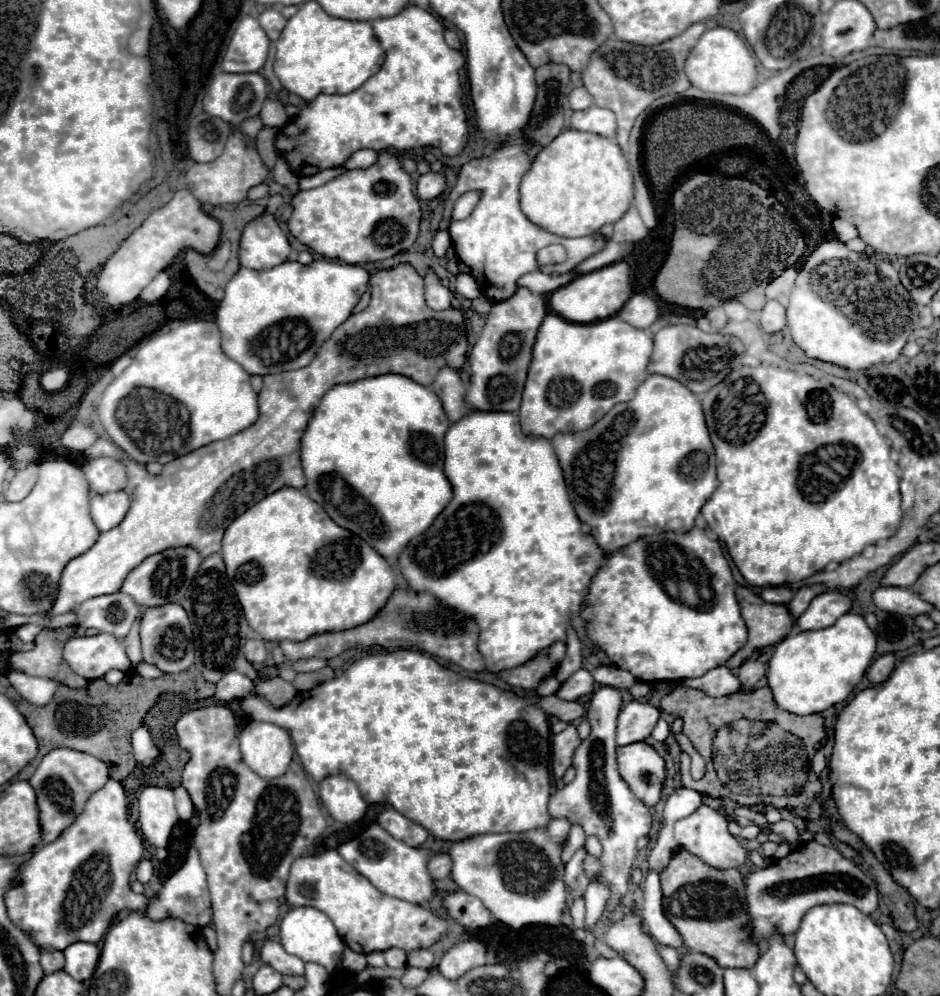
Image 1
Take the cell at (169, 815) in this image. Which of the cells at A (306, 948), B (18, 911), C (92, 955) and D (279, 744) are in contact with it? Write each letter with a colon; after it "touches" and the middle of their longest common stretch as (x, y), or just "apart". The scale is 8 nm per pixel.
A: apart
B: touches (139, 832)
C: apart
D: apart

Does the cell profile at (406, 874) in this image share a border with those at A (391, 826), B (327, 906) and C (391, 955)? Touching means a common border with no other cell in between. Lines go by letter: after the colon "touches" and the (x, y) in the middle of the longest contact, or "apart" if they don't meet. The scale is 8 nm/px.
A: touches (396, 837)
B: touches (375, 886)
C: apart

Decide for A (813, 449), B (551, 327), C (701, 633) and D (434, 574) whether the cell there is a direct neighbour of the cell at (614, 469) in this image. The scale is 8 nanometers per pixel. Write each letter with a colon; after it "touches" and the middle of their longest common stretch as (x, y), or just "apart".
A: touches (714, 455)
B: touches (597, 420)
C: touches (652, 534)
D: touches (564, 481)

